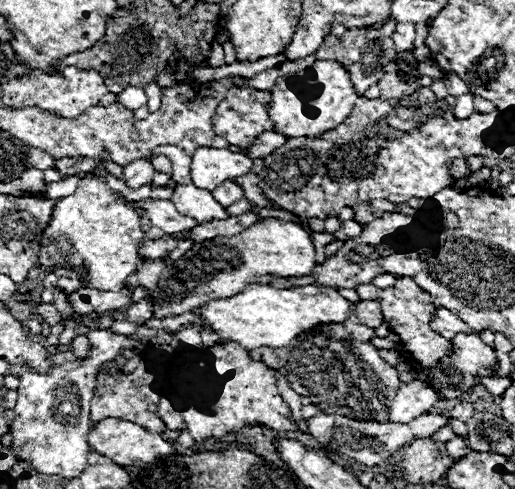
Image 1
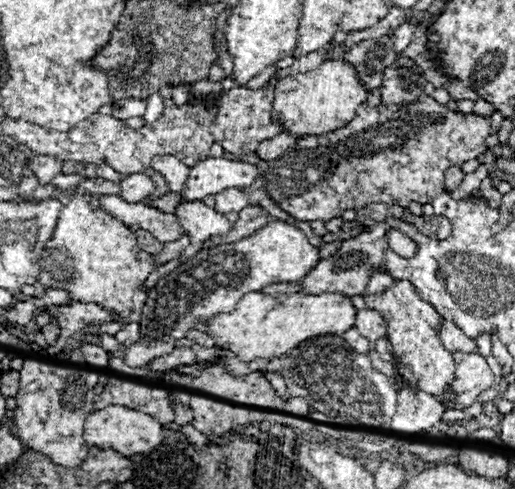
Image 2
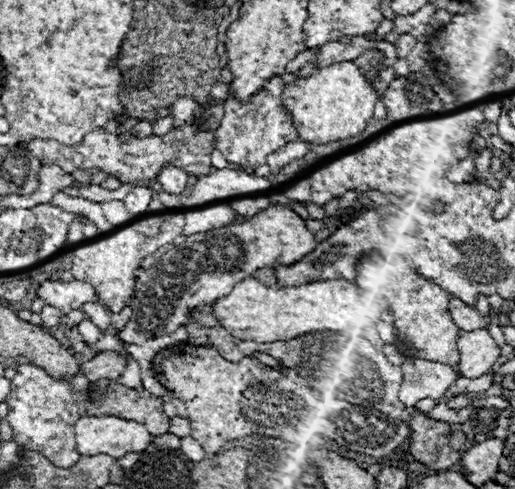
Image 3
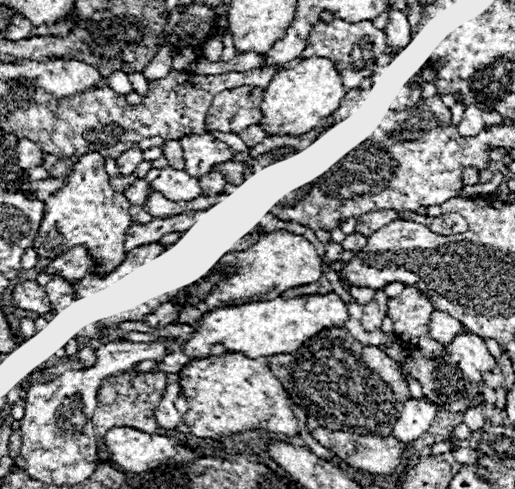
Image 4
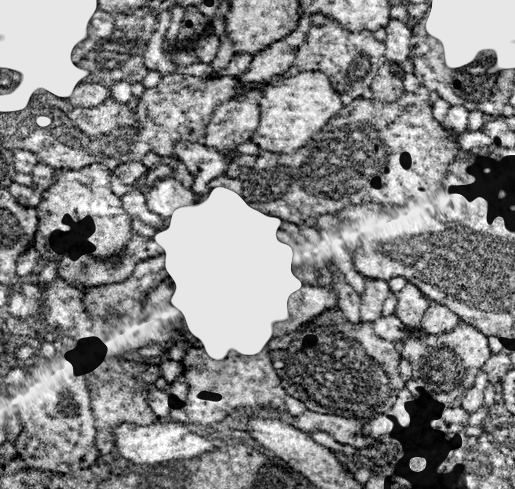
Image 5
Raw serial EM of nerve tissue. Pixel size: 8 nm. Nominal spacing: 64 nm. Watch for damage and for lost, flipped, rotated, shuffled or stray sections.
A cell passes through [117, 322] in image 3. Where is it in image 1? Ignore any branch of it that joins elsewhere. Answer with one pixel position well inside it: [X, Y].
[141, 312]

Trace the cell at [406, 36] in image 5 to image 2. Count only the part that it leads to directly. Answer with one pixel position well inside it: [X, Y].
[402, 38]

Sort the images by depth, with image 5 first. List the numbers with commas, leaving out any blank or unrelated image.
5, 4, 1, 2, 3

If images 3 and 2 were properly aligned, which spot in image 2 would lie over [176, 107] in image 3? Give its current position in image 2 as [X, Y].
[173, 97]

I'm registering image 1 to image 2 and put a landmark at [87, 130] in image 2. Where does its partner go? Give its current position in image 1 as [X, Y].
[88, 123]

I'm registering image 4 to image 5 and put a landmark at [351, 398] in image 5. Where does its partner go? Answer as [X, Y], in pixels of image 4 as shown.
[356, 414]

